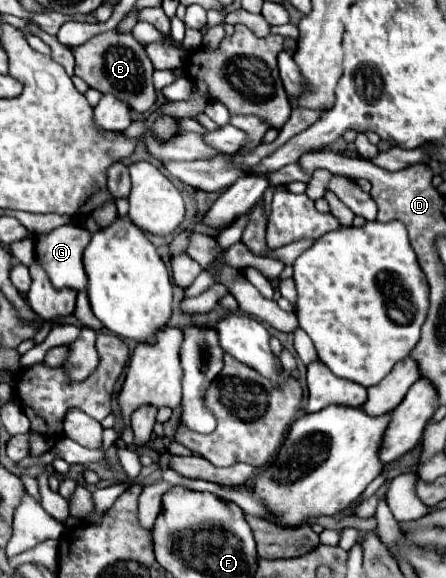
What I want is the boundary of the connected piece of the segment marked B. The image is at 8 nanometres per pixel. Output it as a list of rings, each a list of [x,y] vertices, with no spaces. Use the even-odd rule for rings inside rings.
[[[114,28],[96,34],[86,44],[74,46],[72,54],[76,58],[76,76],[80,76],[90,88],[120,98],[124,104],[130,106],[130,110],[140,114],[152,110],[152,106],[156,104],[158,92],[152,82],[154,66],[144,46],[132,36],[132,32],[118,32]]]

